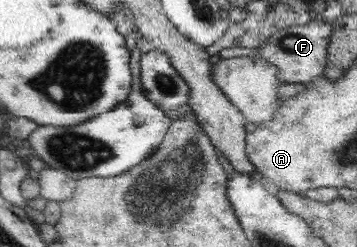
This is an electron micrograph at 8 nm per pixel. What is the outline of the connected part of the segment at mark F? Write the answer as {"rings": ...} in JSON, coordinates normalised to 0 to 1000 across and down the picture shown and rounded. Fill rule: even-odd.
{"rings":[[[930,85],[863,89],[854,101],[818,101],[768,134],[745,174],[734,178],[723,227],[751,259],[779,275],[779,320],[793,340],[860,340],[868,324],[905,304],[919,247],[919,190],[936,142]]]}

